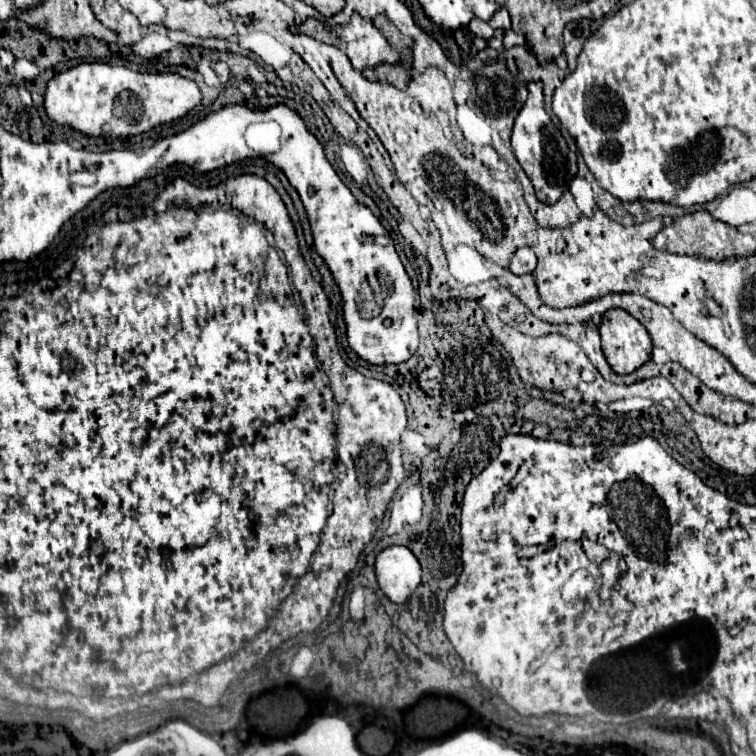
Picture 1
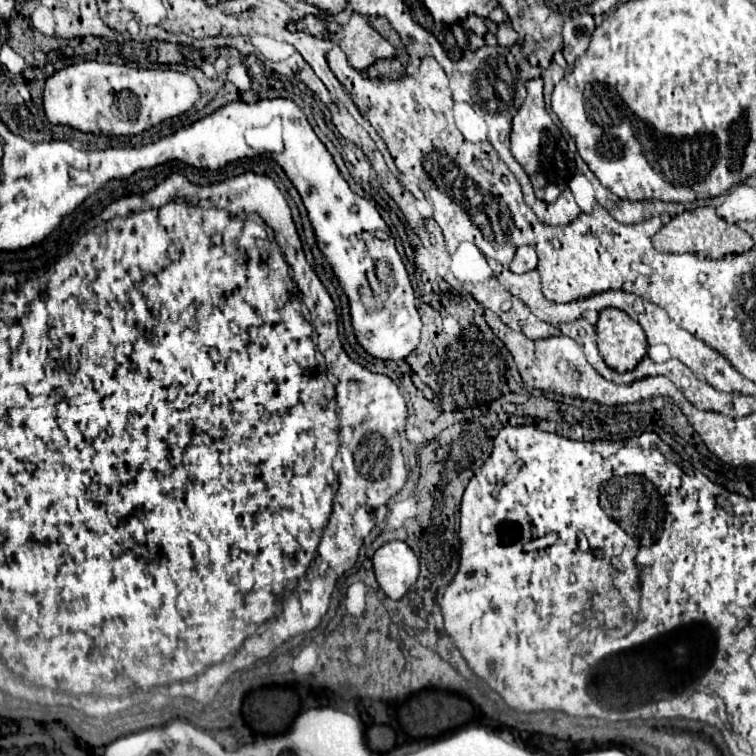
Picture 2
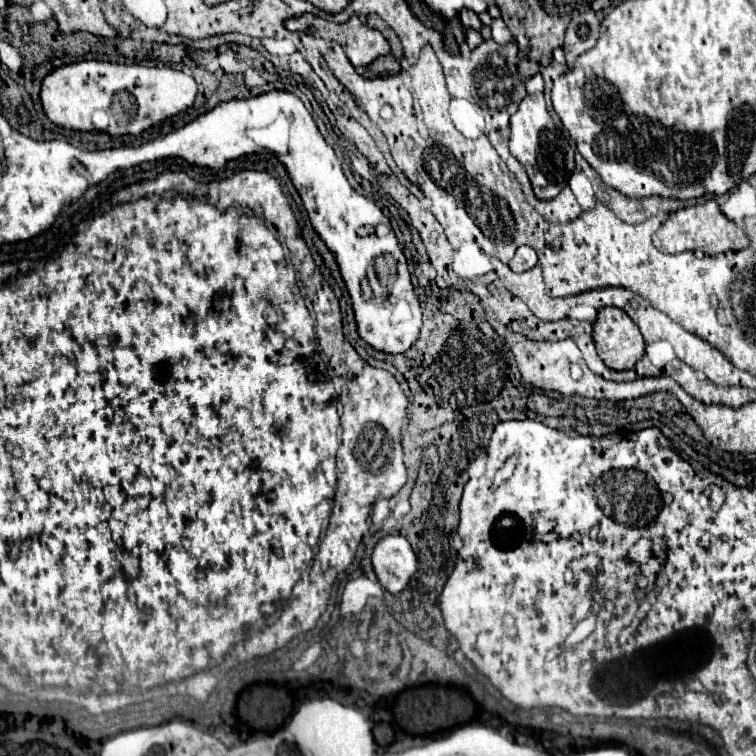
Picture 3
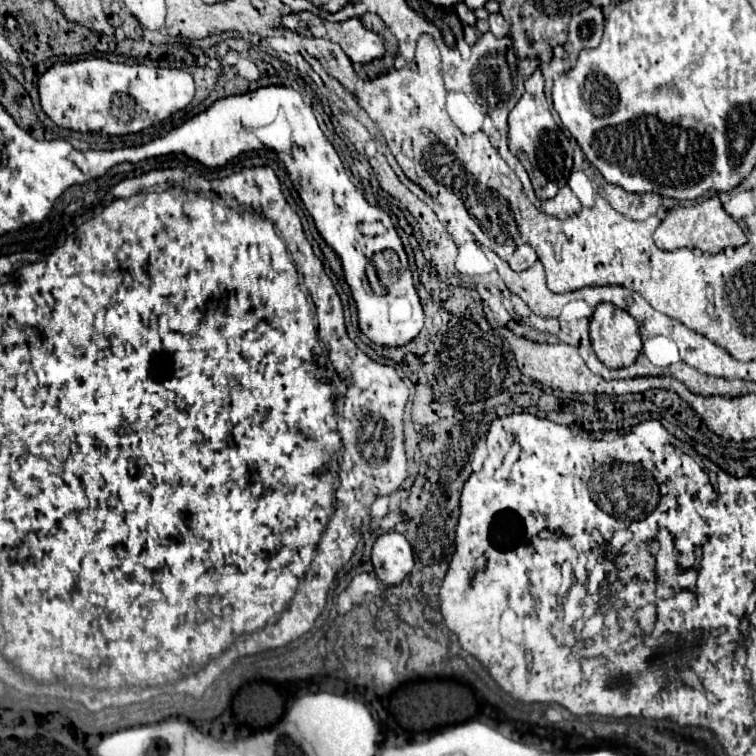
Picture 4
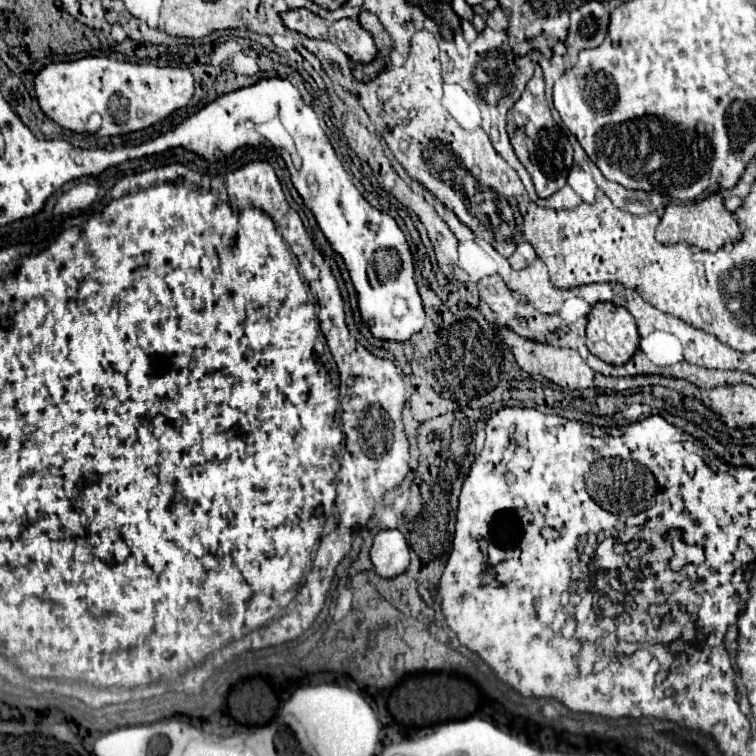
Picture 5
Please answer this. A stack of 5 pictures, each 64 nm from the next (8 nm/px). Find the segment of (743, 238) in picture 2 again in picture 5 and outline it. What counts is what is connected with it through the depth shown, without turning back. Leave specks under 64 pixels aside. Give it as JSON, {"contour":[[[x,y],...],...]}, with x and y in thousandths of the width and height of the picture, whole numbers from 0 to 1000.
{"contour":[[[942,257],[939,262],[918,270],[884,270],[881,280],[868,302],[868,317],[873,323],[913,323],[923,325],[926,331],[939,331],[947,333],[960,323],[971,323],[981,317],[981,307],[976,302],[976,294],[971,283],[966,283],[958,270],[952,257]]]}

